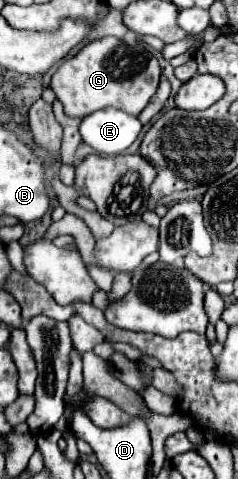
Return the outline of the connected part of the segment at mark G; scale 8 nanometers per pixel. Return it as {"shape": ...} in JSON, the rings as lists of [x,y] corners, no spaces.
{"shape":[[[101,37],[87,43],[75,57],[67,59],[51,77],[49,87],[63,103],[65,115],[87,117],[105,107],[117,107],[129,115],[139,115],[159,85],[159,61],[143,45],[127,45],[117,37]]]}

